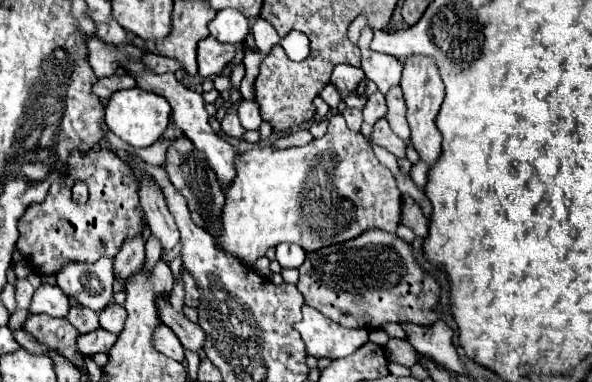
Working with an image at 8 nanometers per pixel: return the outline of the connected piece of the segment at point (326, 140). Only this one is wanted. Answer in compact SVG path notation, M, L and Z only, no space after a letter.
M332 116L328 122L328 132L306 146L286 150L260 146L244 152L238 158L238 178L234 178L234 184L224 190L224 196L224 226L218 246L232 256L240 256L240 260L248 266L264 256L270 246L282 242L294 242L306 252L314 252L324 246L352 240L368 228L380 228L394 234L400 226L402 214L402 194L396 186L394 174L376 160L362 132L352 132L340 116Z

